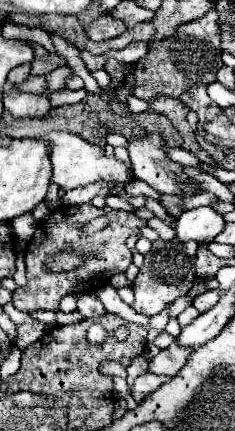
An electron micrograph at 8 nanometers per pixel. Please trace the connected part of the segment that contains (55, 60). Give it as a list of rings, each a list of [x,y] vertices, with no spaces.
[[[26,41],[32,49],[34,49],[34,61],[32,61],[32,71],[30,75],[46,75],[50,71],[54,71],[60,65],[66,65],[66,59],[62,59],[60,55],[50,55],[42,45]]]

